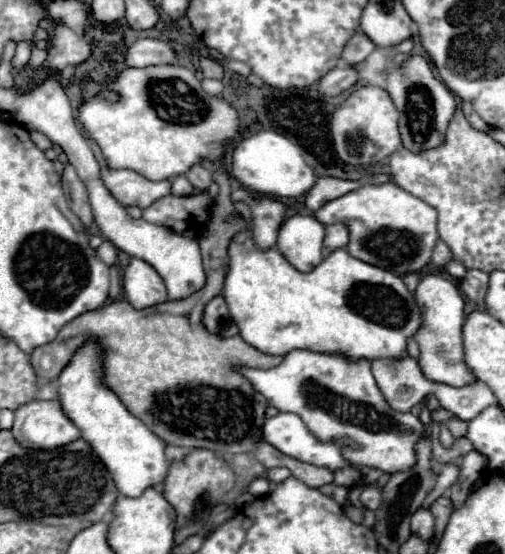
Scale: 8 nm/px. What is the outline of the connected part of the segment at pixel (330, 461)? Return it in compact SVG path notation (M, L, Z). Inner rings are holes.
M277 414L273 418L269 418L263 426L263 438L273 444L277 450L281 450L283 454L291 456L291 458L297 458L301 462L307 462L307 464L313 464L313 466L323 466L323 468L329 468L331 472L339 470L339 468L345 468L349 462L345 460L343 456L343 450L345 448L359 448L355 440L349 440L347 436L343 438L337 438L337 440L329 440L329 442L321 442L317 440L309 428L303 424L303 420L297 416L297 414Z

